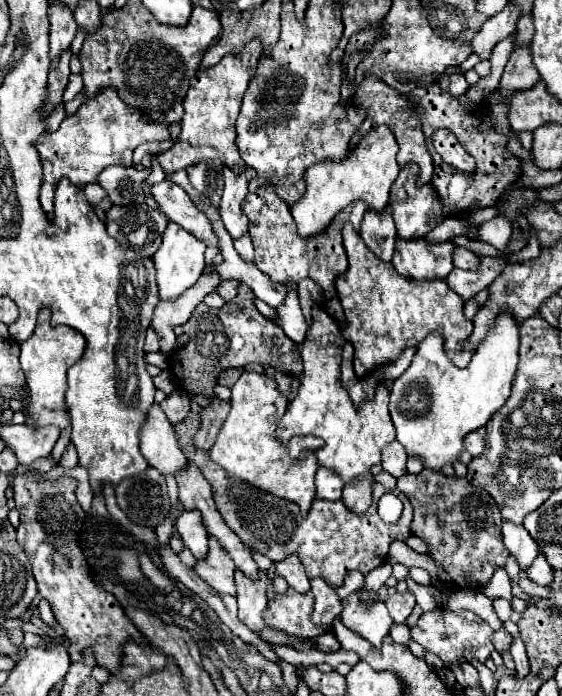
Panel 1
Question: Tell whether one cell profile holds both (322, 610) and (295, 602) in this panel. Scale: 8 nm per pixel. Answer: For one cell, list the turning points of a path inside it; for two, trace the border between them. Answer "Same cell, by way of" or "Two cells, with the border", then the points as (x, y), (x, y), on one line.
Two cells, with the border (310, 592), (314, 595), (314, 605), (310, 612), (310, 618), (312, 618), (313, 623), (315, 625), (318, 625), (319, 627), (328, 630)

